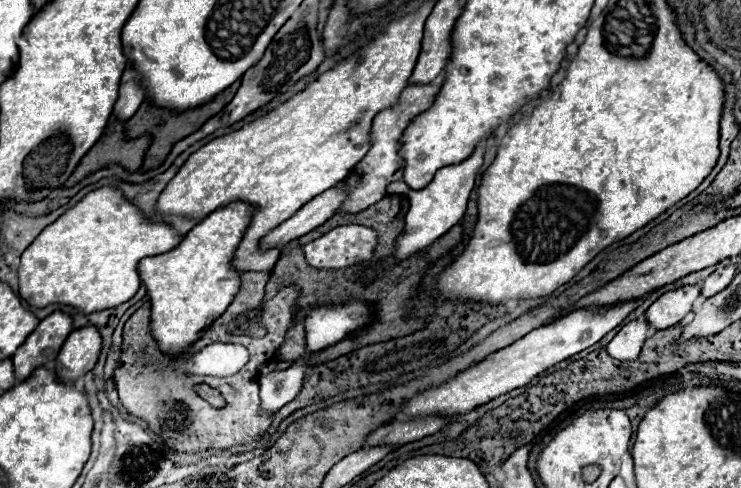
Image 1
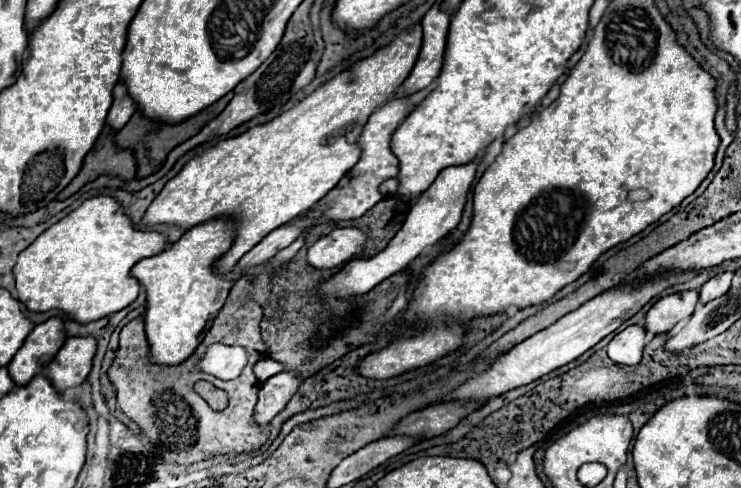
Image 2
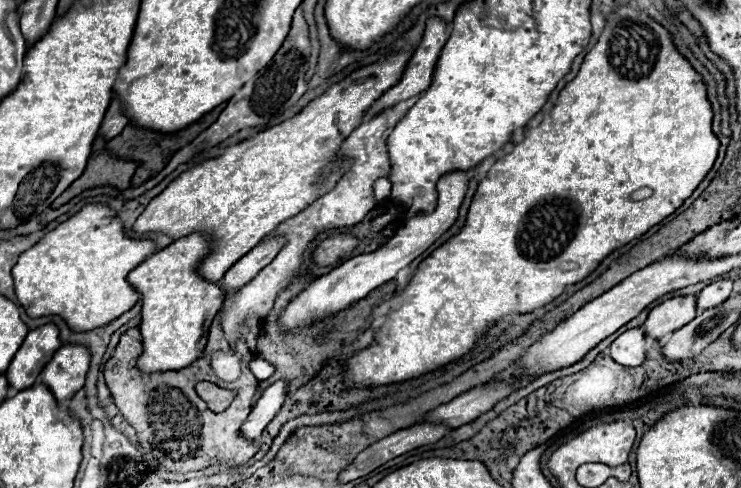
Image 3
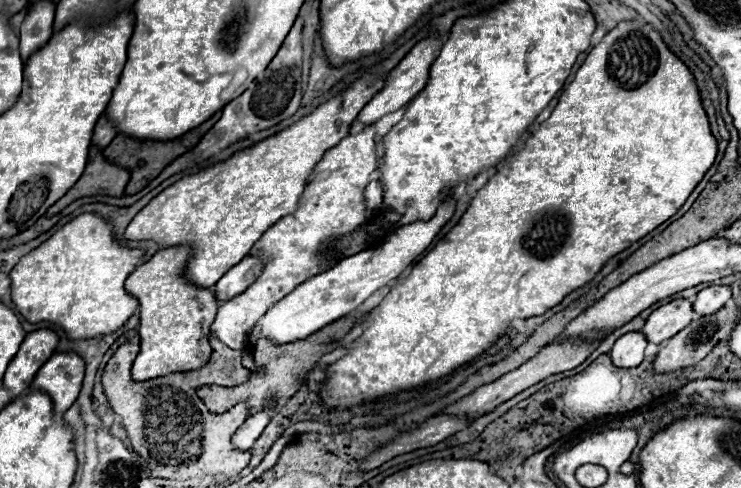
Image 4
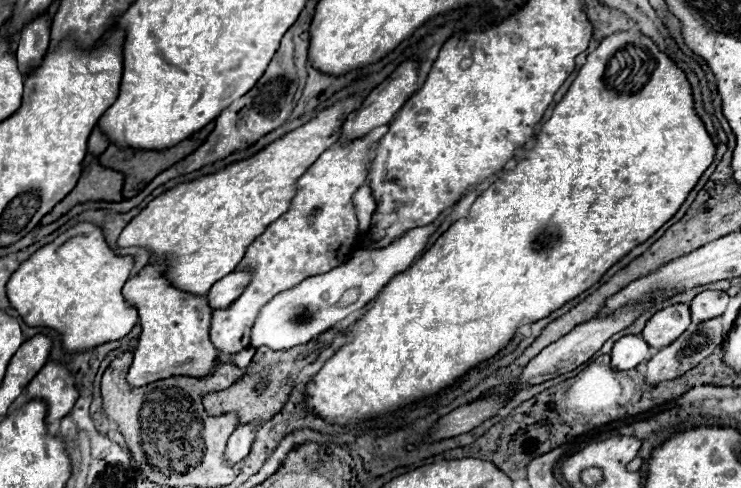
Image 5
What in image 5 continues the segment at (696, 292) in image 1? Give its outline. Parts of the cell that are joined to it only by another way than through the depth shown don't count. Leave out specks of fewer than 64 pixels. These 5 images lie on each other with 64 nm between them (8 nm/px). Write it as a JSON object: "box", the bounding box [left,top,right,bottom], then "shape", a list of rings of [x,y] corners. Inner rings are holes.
{"box":[642,304,692,348],"shape":[[[672,304],[668,308],[658,310],[642,330],[642,338],[654,346],[662,348],[672,344],[692,322],[690,306],[688,304]]]}

